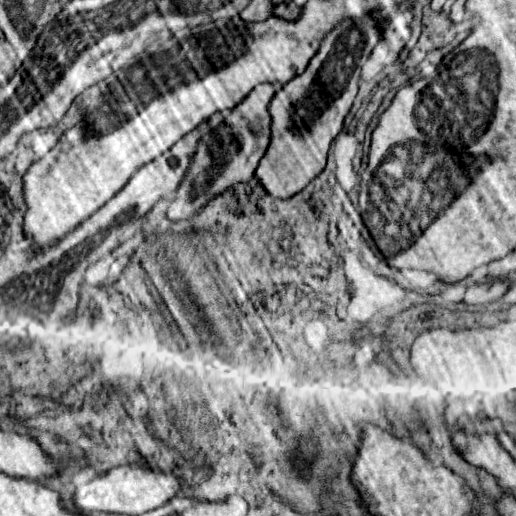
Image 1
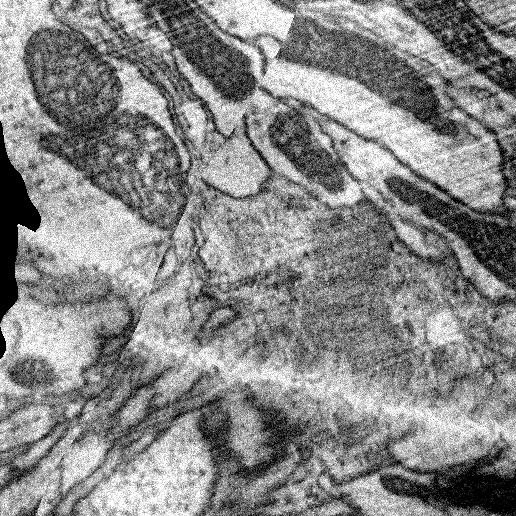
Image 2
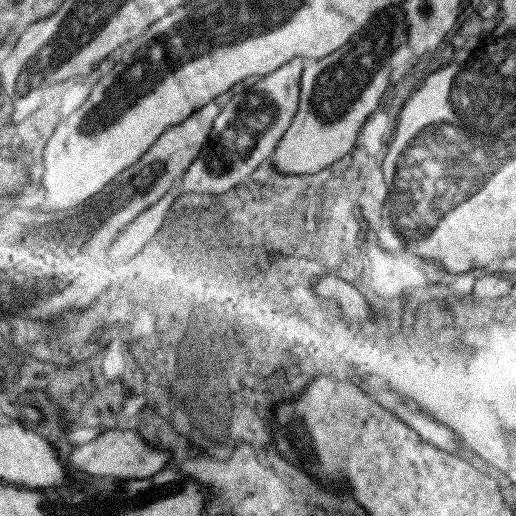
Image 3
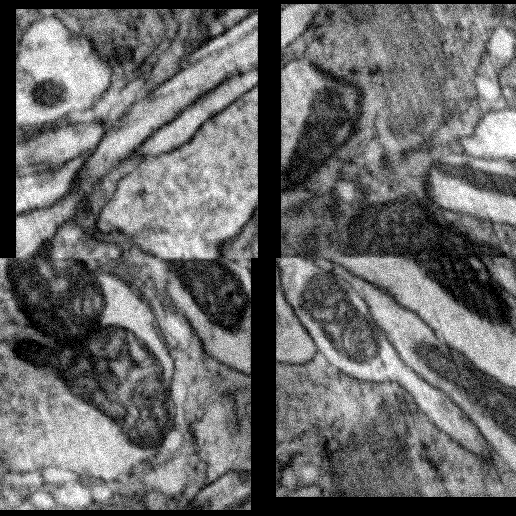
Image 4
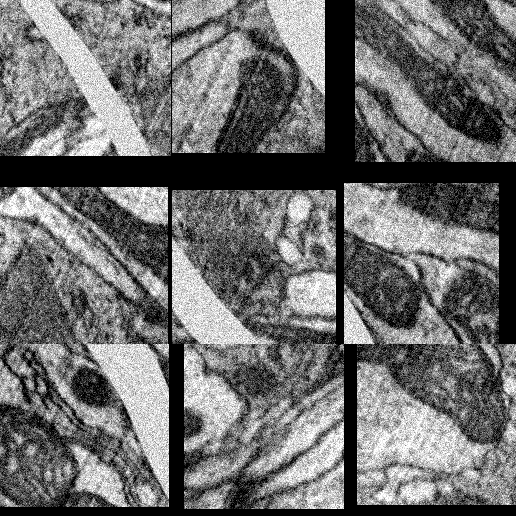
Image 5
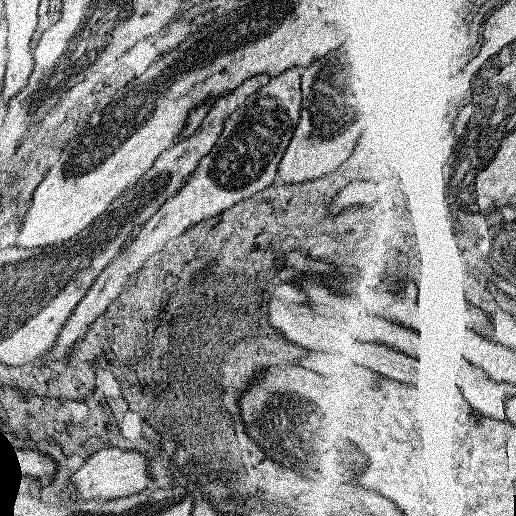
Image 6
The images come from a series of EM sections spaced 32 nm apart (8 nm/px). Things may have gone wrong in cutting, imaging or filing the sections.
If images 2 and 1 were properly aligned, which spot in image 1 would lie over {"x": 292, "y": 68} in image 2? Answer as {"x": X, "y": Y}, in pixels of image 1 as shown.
{"x": 212, "y": 81}

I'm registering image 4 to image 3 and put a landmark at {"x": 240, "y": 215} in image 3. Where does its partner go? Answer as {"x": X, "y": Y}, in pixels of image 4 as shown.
{"x": 342, "y": 400}

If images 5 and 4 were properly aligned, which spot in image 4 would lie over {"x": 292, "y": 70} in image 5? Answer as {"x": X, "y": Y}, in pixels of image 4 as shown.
{"x": 369, "y": 93}

